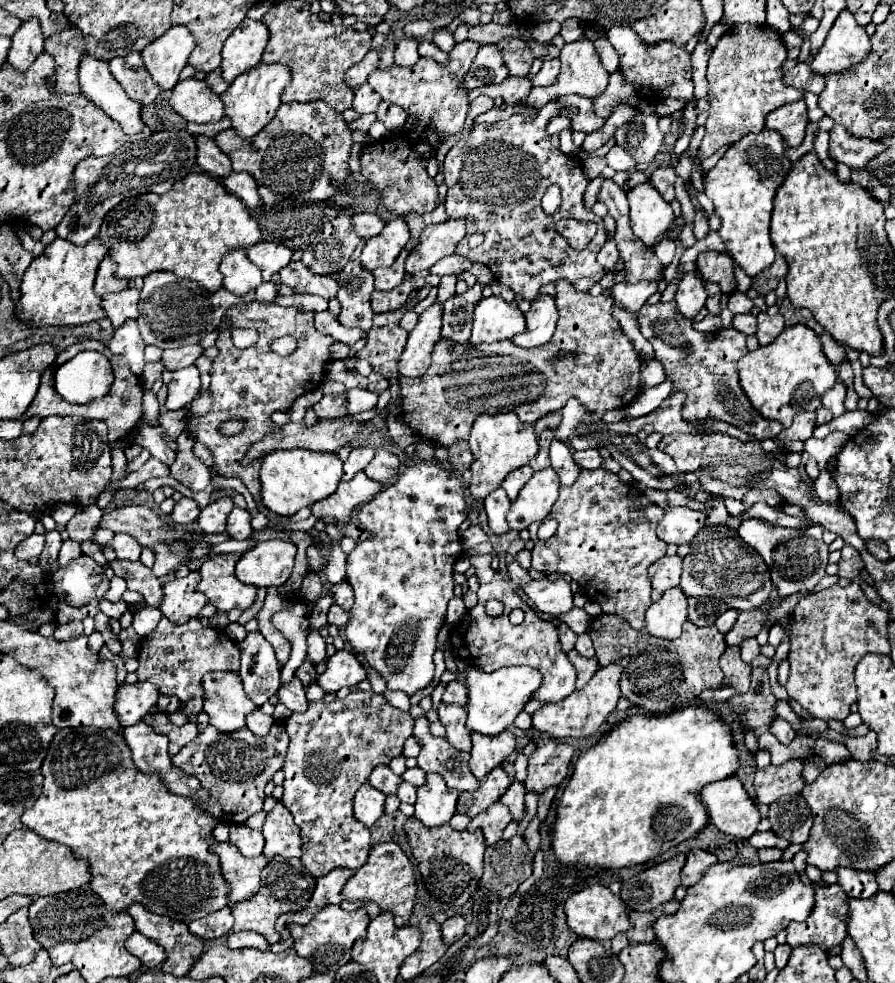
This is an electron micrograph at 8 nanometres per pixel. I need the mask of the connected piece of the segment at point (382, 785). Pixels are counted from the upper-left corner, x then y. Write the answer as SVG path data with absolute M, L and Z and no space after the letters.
M379 764L379 766L373 768L373 772L371 772L371 776L369 776L369 782L371 782L371 786L375 786L375 788L377 788L379 792L383 792L383 794L395 794L397 786L399 786L403 780L401 780L401 776L393 774L389 766Z

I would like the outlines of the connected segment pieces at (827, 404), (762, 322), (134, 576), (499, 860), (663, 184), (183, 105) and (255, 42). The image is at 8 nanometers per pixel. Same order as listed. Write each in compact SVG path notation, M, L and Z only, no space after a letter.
M837 380L835 386L829 388L829 390L821 396L821 404L823 404L823 408L831 410L835 418L847 412L847 408L845 408L845 388L843 388L841 380Z
M761 312L757 316L757 332L755 336L759 338L759 344L769 344L769 340L775 340L775 336L785 328L785 322L783 322L783 316L781 314L775 314L775 316L769 316L765 312Z
M113 560L109 562L115 574L123 576L127 580L127 588L135 590L145 596L147 606L159 608L163 602L163 584L157 576L153 576L151 568L147 568L141 560L129 562L129 560Z
M527 792L525 794L525 806L527 806L527 814L525 814L523 824L519 826L517 834L509 842L505 842L505 844L497 842L493 846L487 846L487 850L485 850L485 868L483 868L483 876L479 880L479 888L485 890L485 892L489 892L489 894L499 896L501 900L513 896L515 890L517 890L517 886L521 882L525 882L531 876L531 872L533 872L531 864L529 864L531 860L529 860L529 854L527 854L527 844L523 840L523 830L529 824L529 820L537 814L537 794L535 792Z
M661 166L657 168L649 182L659 190L659 194L663 196L665 202L673 202L675 200L675 192L673 192L673 182L675 182L675 170L671 166Z
M195 78L177 82L169 102L173 110L181 114L187 122L207 124L217 122L225 116L221 98L205 82L199 82Z
M245 18L225 40L223 46L223 80L233 82L239 74L253 68L257 62L261 62L263 48L269 40L269 32L265 24L259 20Z

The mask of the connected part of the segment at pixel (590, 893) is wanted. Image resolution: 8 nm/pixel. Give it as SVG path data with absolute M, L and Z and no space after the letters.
M601 884L583 888L581 892L571 894L565 902L565 914L567 914L567 926L577 936L585 936L585 938L599 940L599 942L613 940L619 932L627 932L631 928L631 922L627 916L627 906L623 904L623 900Z

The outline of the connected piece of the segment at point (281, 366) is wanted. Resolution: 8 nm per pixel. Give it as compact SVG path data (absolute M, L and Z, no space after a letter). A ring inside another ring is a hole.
M249 302L245 306L233 306L225 312L229 326L225 330L219 330L217 334L217 350L219 356L213 360L211 366L211 398L213 406L209 414L205 416L191 416L189 418L189 432L195 436L197 442L205 444L213 454L213 468L221 476L235 476L239 478L253 498L261 494L261 480L259 480L259 468L263 458L255 458L249 462L249 466L243 466L243 458L249 452L249 448L259 442L265 434L281 432L281 426L271 420L273 412L287 412L291 404L315 390L325 374L325 364L329 362L329 348L335 342L331 336L325 336L315 330L313 316L315 312L305 312L299 308L285 308L277 304L265 304L265 302ZM233 328L255 328L259 332L259 342L251 348L239 350L231 342ZM281 336L295 336L297 348L295 352L287 356L279 356L271 350L271 342ZM231 418L243 420L243 432L241 436L223 436L219 432L219 426Z

